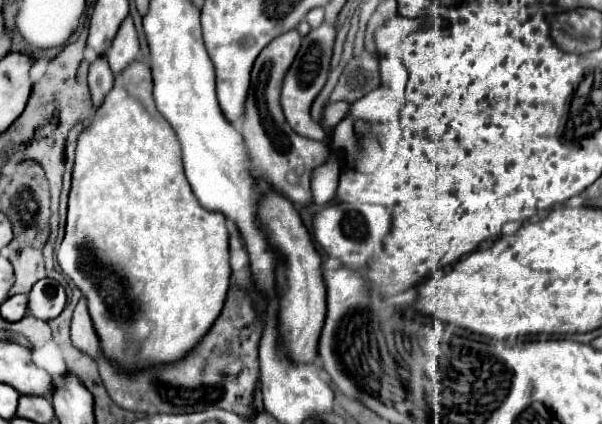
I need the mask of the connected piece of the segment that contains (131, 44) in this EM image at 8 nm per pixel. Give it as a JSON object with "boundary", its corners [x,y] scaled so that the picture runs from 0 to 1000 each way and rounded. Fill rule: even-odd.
{"boundary":[[[211,38],[208,52],[201,57],[201,71],[194,75],[194,85],[188,90],[178,118],[178,142],[188,175],[198,175],[211,151],[218,151],[228,137],[228,123],[231,123],[228,75],[224,75],[218,38]]]}

